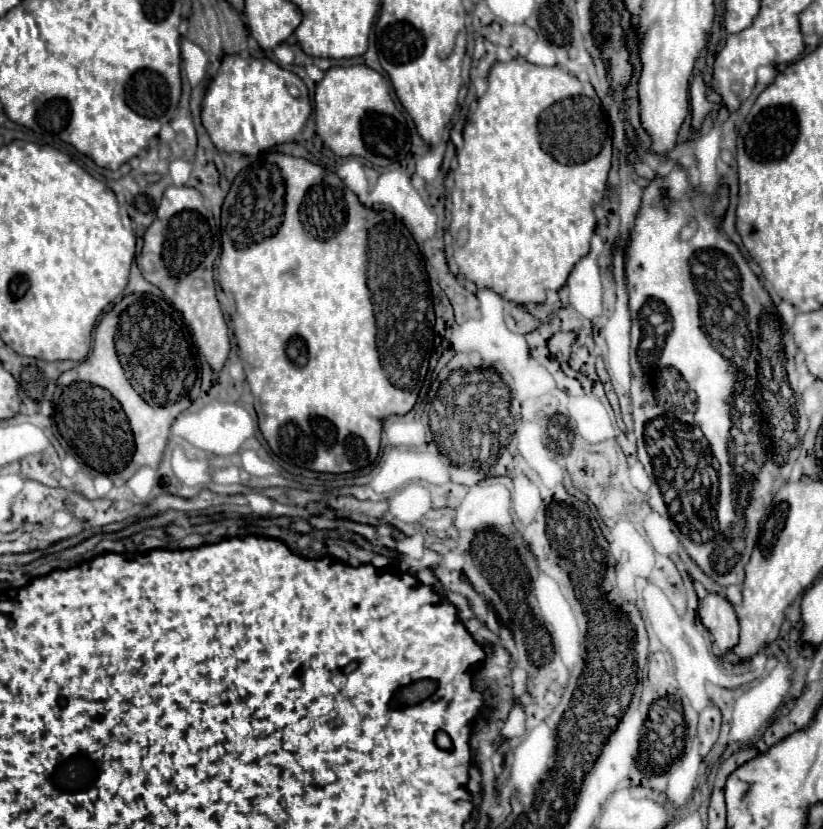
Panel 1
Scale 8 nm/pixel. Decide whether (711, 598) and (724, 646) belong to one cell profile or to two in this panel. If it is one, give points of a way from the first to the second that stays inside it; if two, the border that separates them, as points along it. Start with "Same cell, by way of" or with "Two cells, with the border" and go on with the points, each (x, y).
Same cell, by way of (724, 621)

